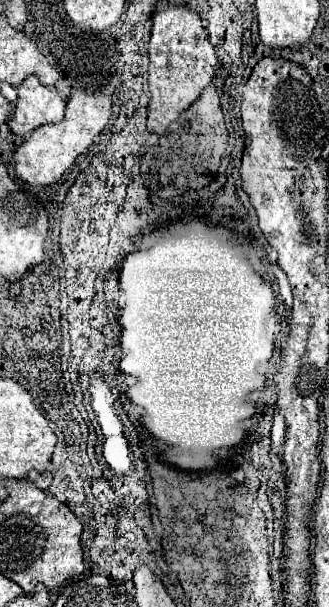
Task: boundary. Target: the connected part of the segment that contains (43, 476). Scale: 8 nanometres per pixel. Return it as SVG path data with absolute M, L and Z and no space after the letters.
M30 471L28 473L28 479L38 487L38 489L42 489L42 491L46 491L48 487L50 487L50 483L52 483L52 473L38 473L38 471Z

